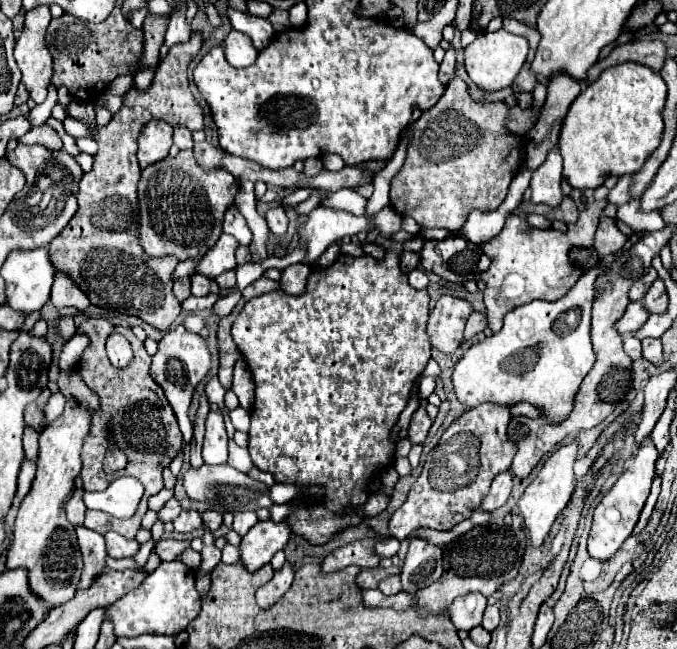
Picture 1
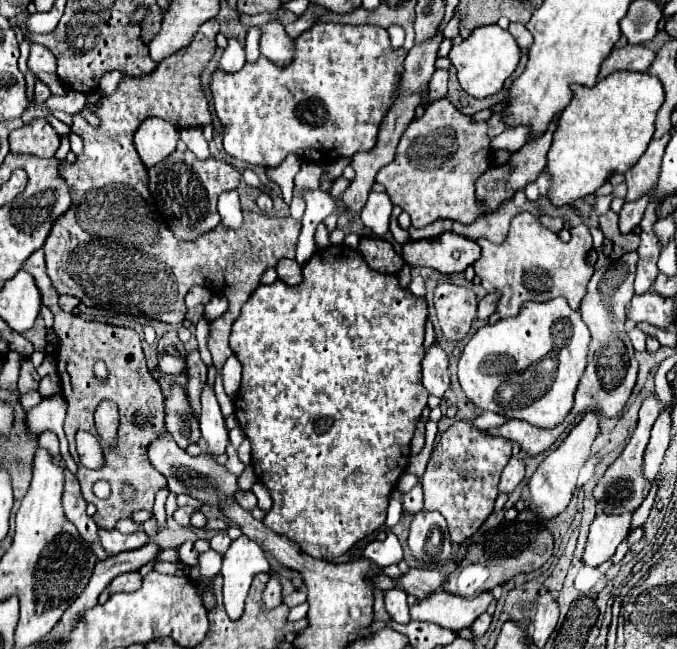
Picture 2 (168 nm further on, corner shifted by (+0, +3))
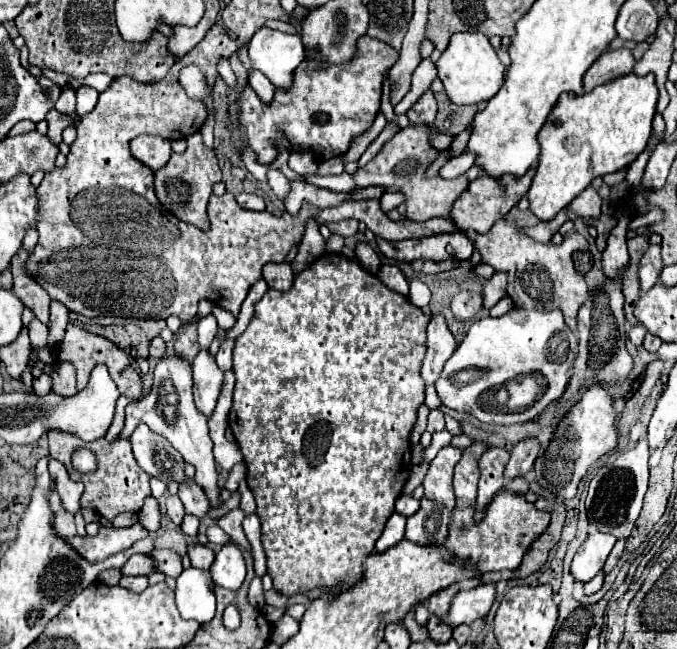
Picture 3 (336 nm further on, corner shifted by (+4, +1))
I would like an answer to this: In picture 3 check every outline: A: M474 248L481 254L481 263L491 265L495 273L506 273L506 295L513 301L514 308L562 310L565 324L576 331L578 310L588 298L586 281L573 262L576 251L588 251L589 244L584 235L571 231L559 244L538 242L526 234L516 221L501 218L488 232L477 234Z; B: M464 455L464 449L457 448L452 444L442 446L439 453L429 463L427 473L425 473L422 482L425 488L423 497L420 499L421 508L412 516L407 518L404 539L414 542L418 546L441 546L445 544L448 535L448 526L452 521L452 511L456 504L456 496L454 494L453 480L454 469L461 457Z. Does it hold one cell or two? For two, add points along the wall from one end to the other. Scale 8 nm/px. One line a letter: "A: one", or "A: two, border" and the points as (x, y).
A: one
B: two, border (423, 497), (437, 501), (451, 511)

